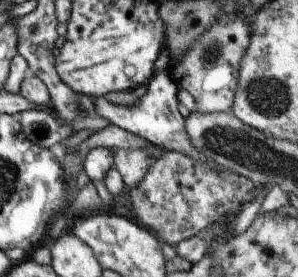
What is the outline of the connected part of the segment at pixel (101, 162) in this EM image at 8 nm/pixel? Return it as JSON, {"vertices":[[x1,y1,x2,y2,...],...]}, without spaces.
{"vertices":[[102,147,90,149,82,164,83,171,88,180,94,185,100,200,106,208,110,208,113,196,108,192,103,180,106,171,113,166,113,152]]}

